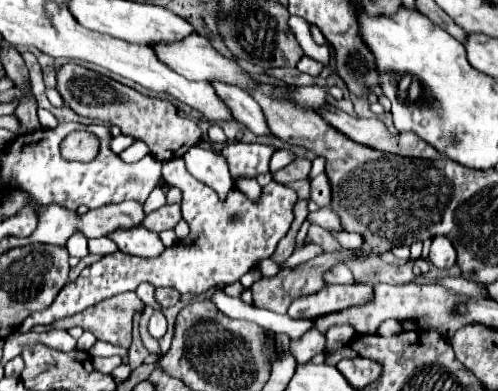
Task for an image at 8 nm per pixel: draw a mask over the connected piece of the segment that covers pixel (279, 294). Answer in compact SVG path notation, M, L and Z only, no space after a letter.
M324 253L298 267L282 269L276 277L262 277L250 287L254 295L252 305L274 313L286 313L292 299L320 291L324 285L322 273L340 261L338 253Z

